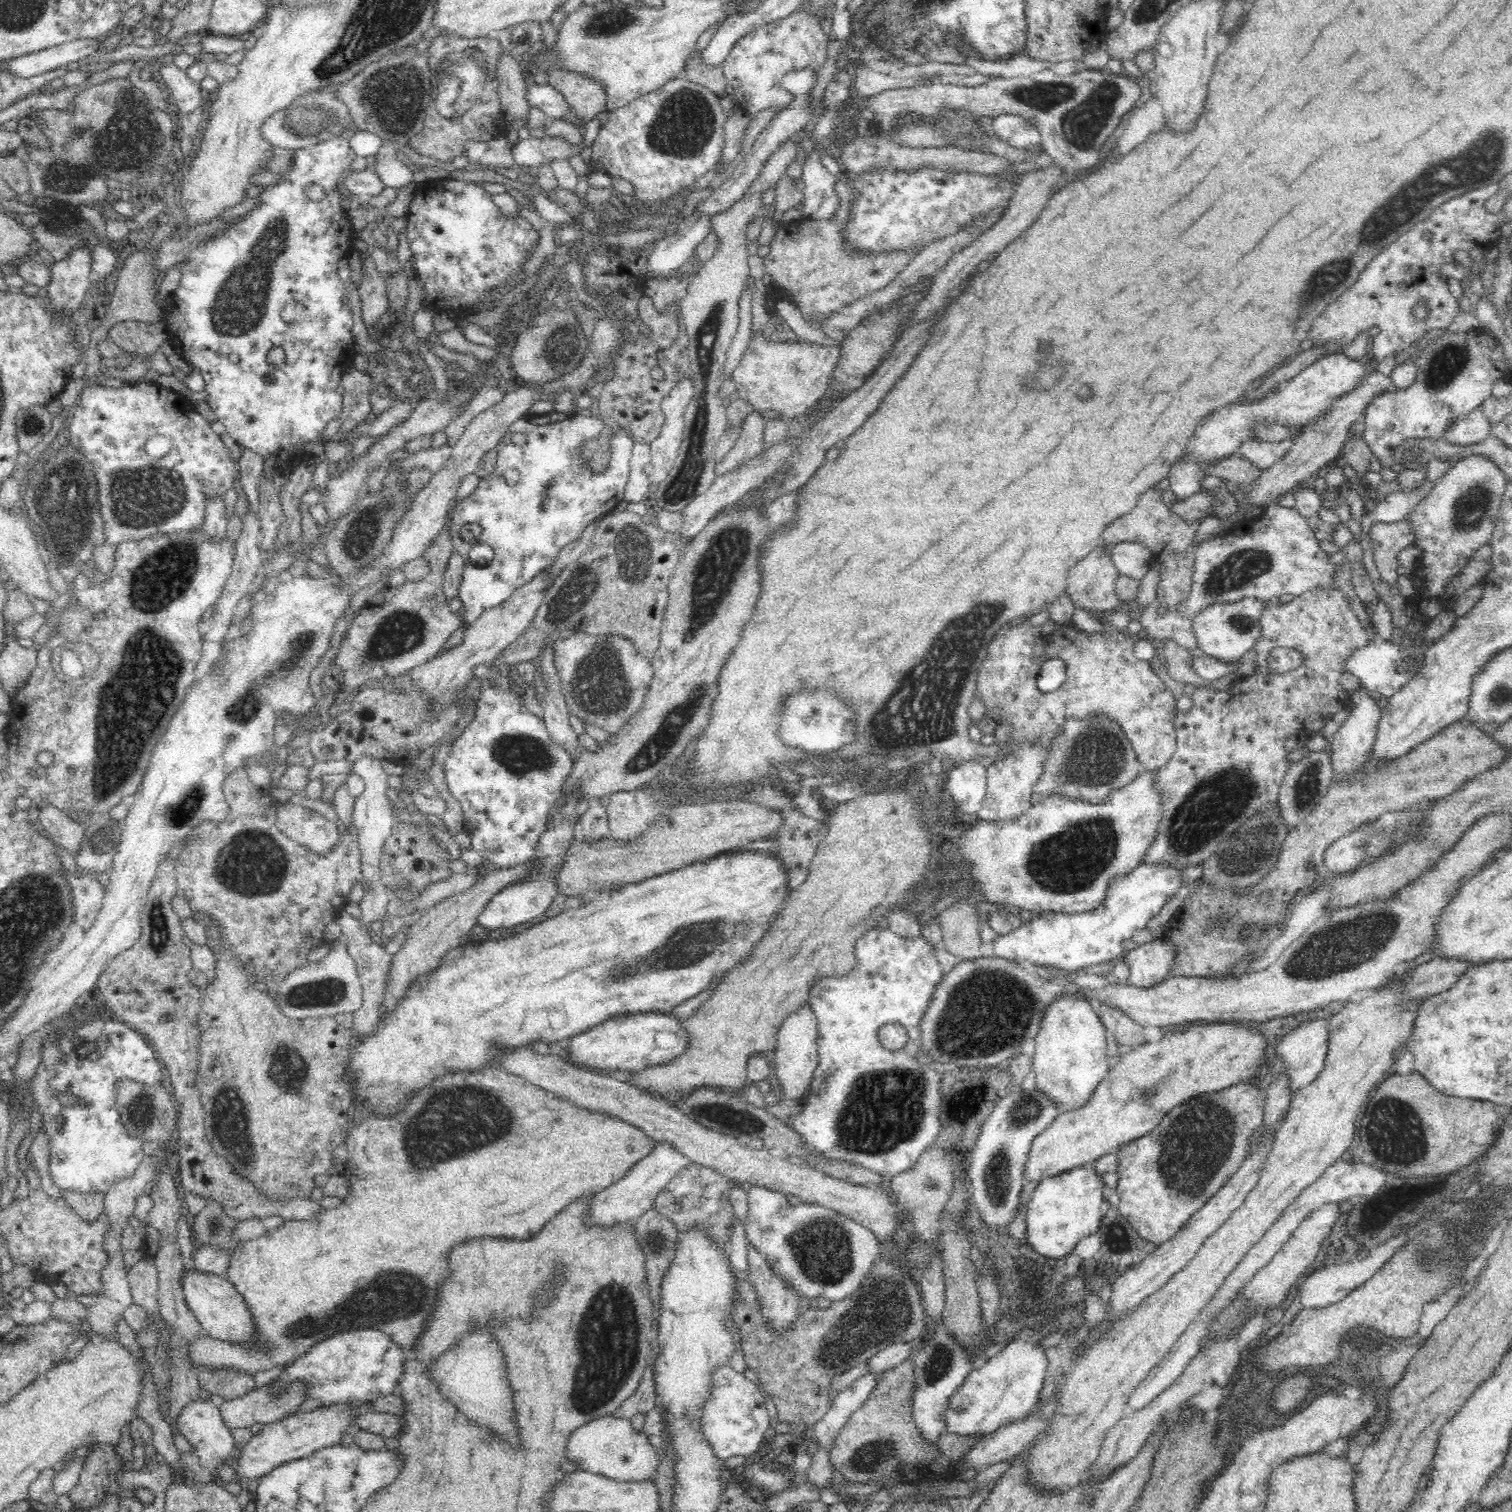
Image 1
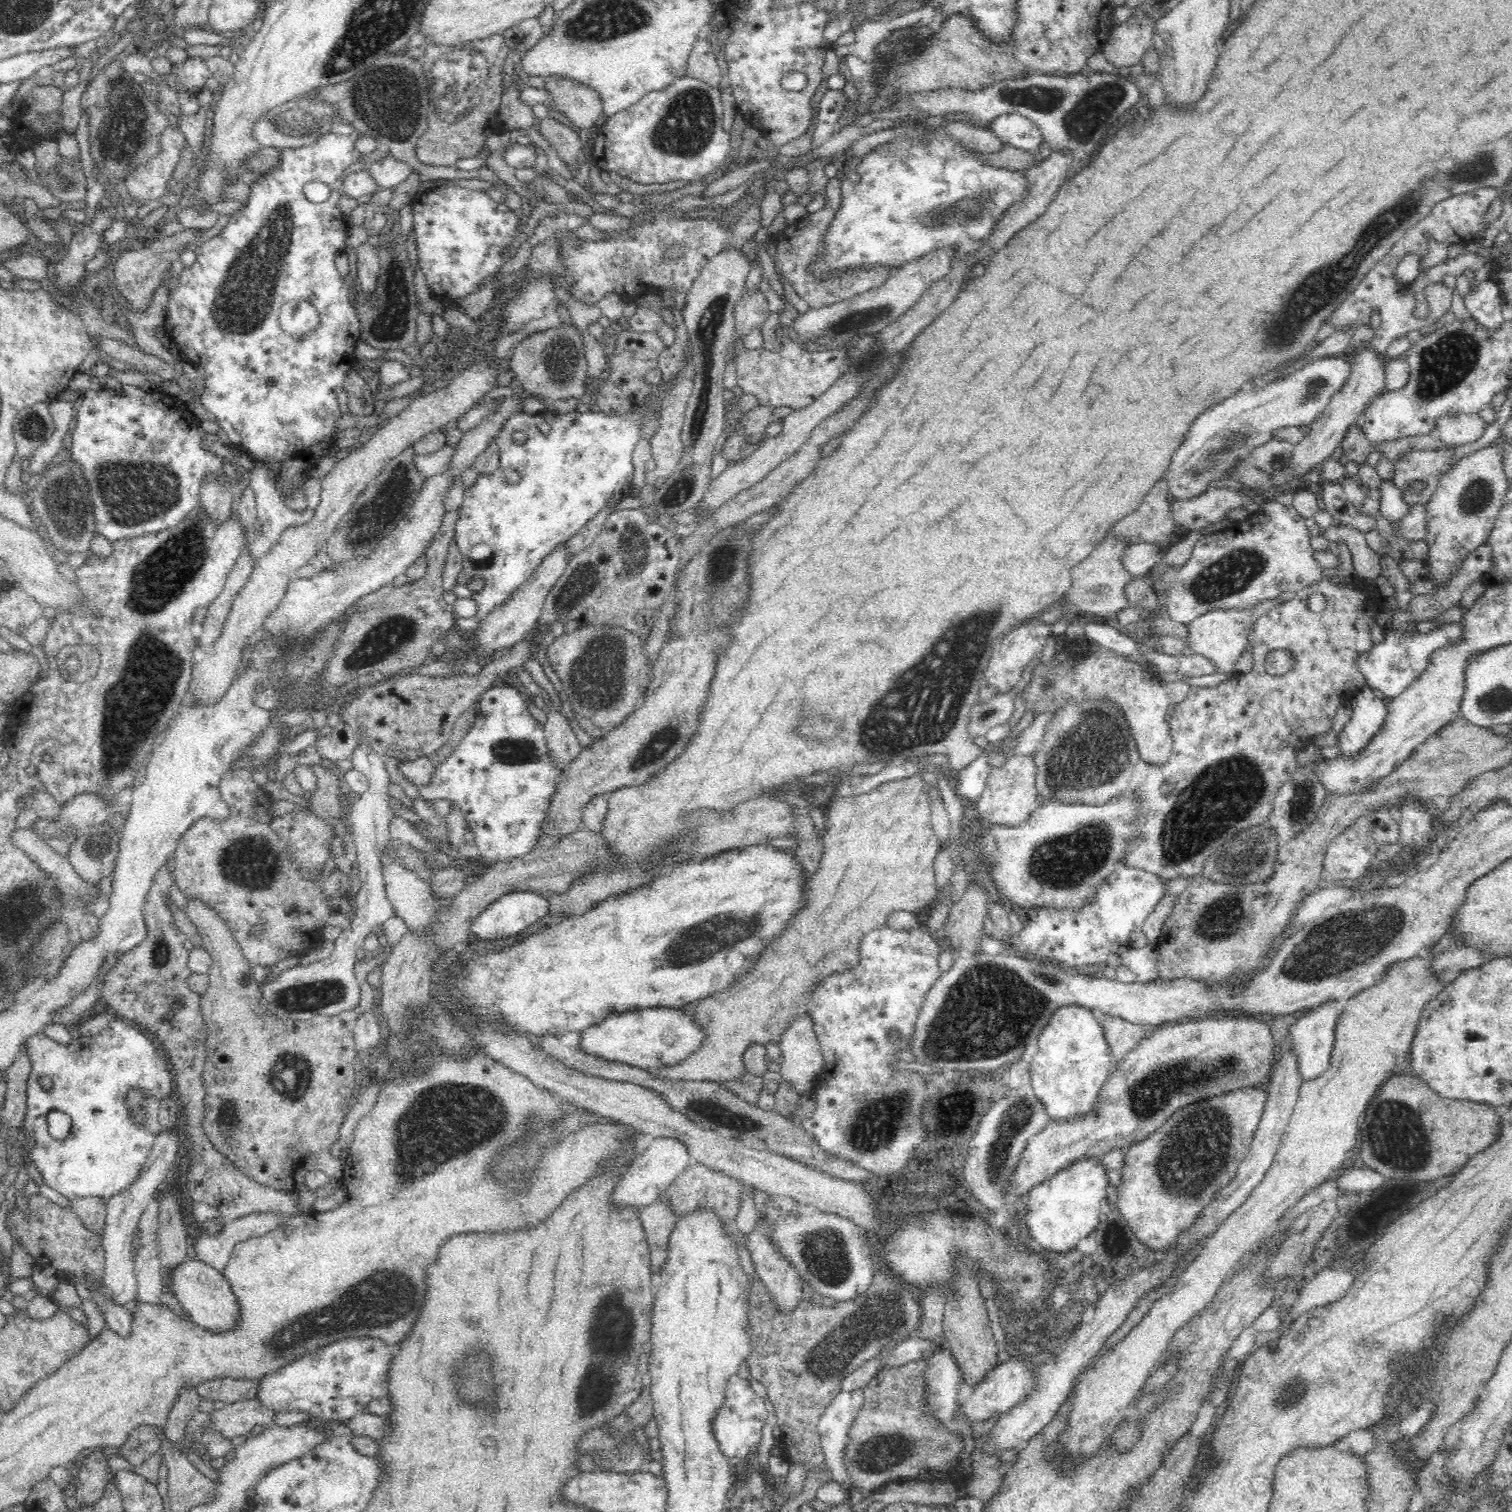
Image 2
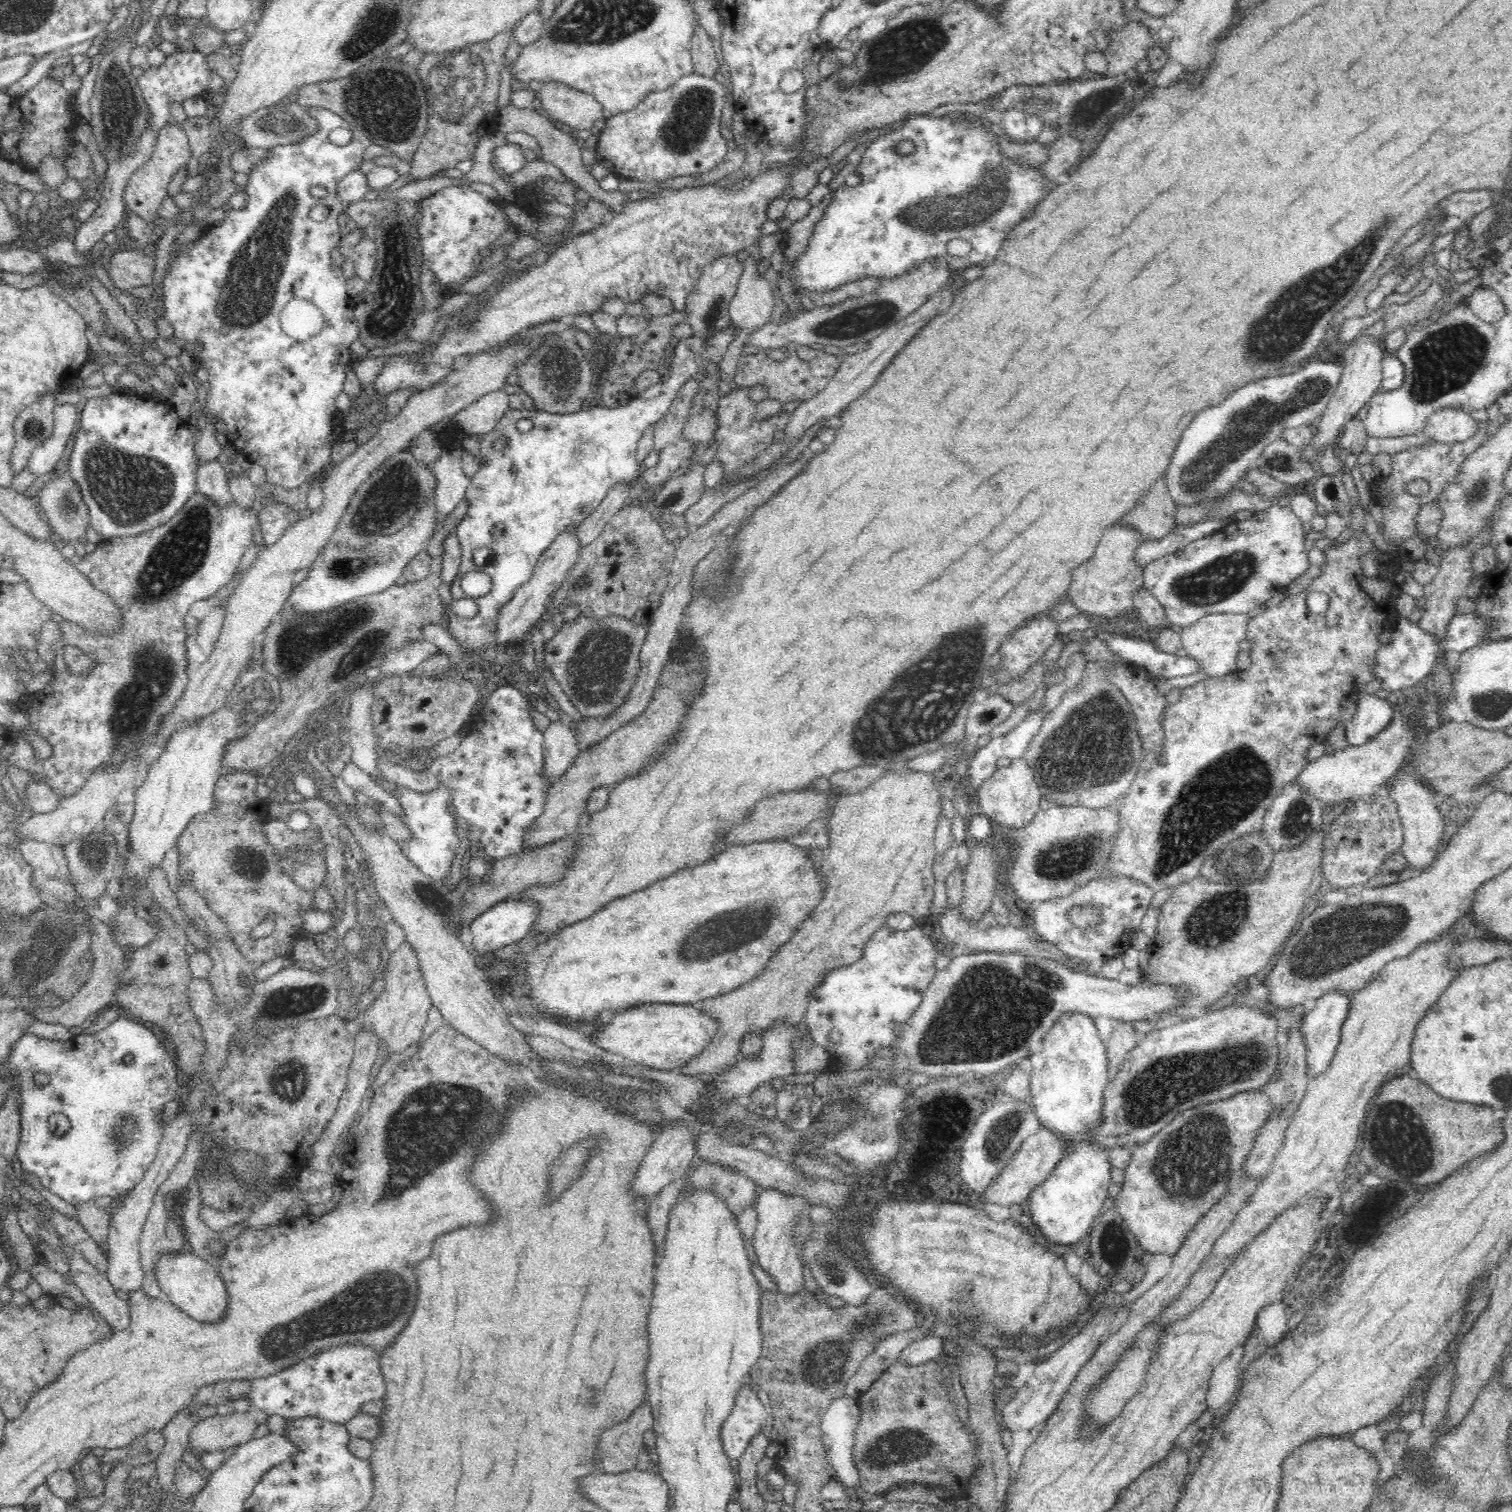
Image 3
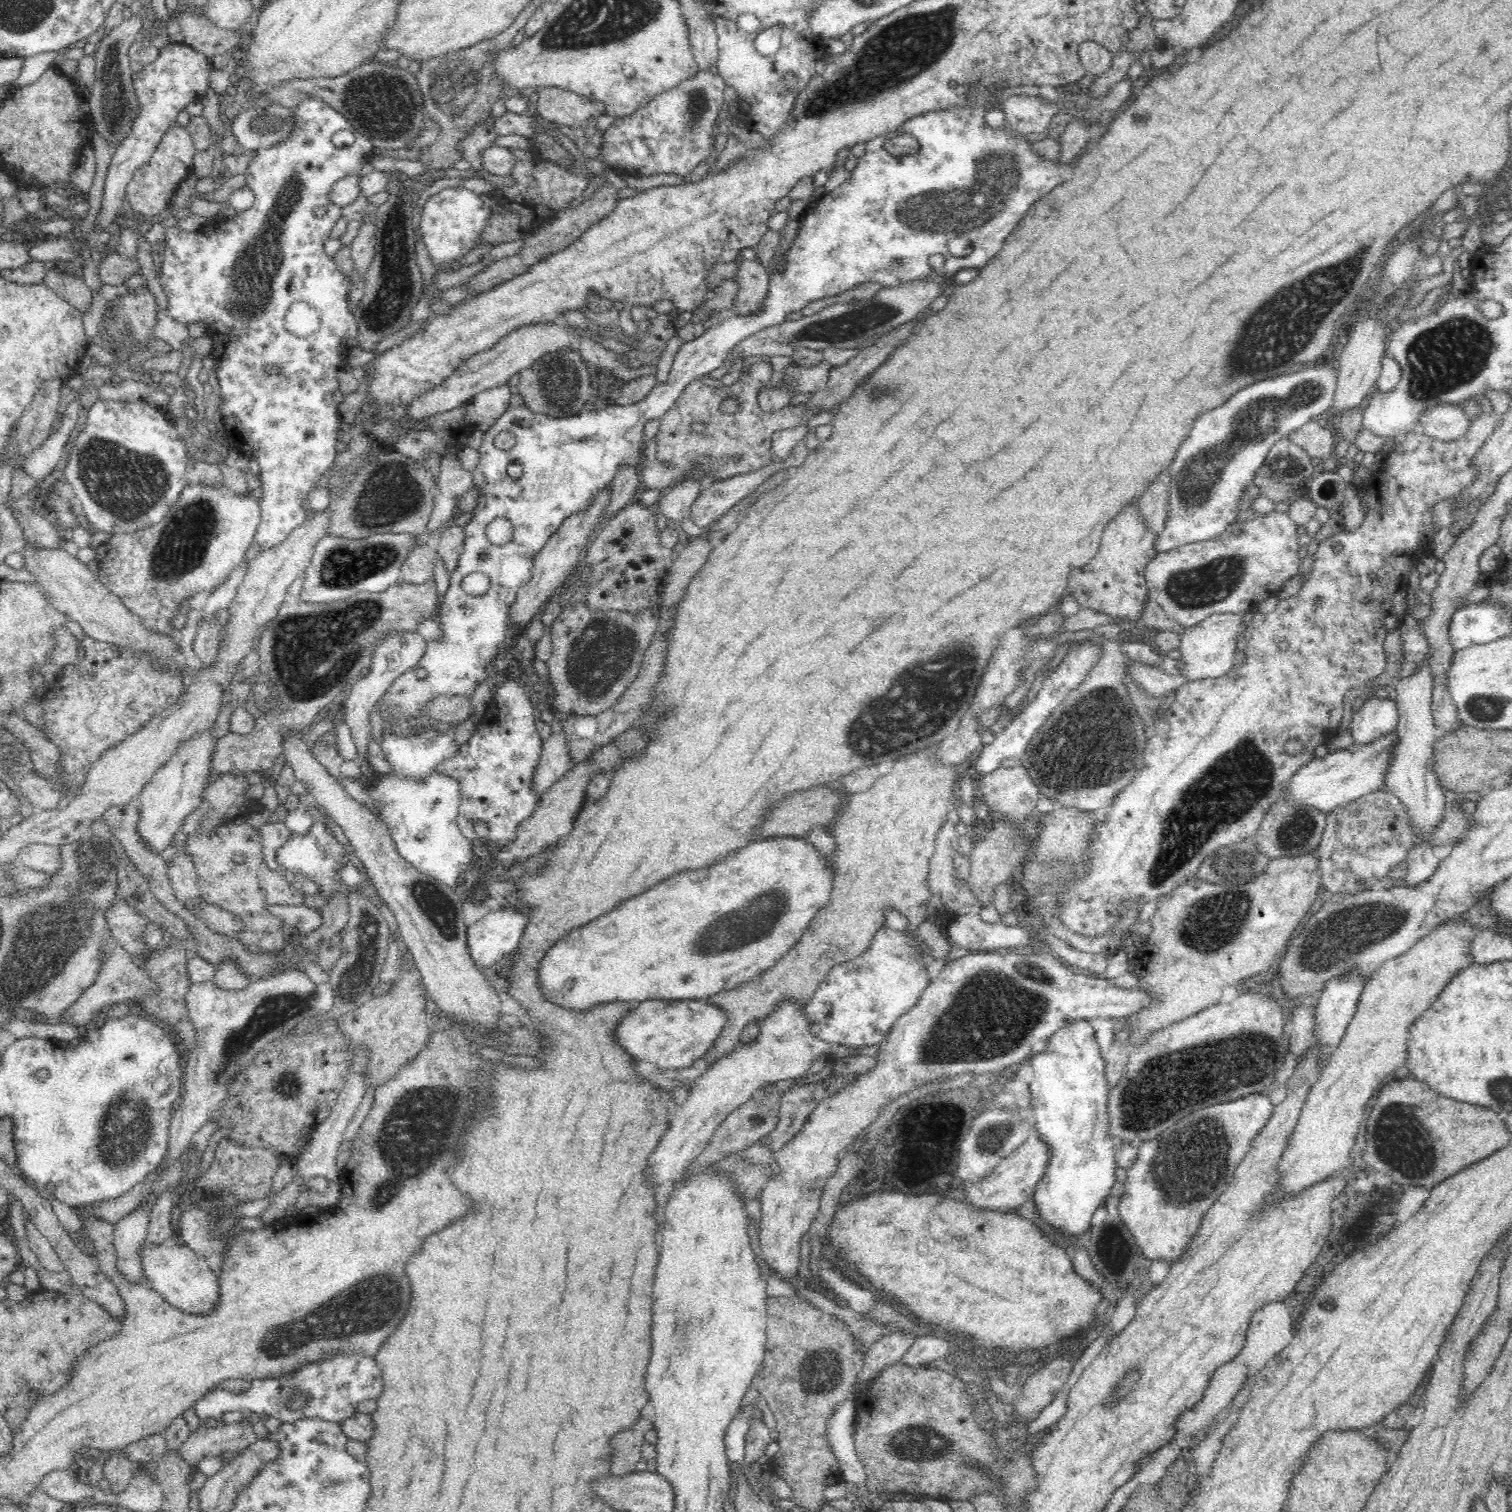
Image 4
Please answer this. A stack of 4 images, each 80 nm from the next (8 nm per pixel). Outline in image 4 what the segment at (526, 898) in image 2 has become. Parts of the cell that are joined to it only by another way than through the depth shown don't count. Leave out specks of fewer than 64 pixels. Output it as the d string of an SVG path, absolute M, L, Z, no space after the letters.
M504 907L467 927L470 954L479 968L490 968L518 949L527 922L524 912Z

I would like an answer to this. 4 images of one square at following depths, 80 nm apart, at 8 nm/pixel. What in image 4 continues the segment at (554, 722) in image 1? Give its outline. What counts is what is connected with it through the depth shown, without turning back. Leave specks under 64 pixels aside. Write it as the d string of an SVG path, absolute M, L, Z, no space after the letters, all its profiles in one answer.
M565 732L547 734L533 774L533 790L537 794L547 791L572 768Z

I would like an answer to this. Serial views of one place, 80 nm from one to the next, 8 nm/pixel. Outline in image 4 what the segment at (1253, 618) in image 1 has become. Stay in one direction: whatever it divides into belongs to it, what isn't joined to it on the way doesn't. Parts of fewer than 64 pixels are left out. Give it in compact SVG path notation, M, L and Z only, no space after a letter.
M1243 613L1238 614L1212 614L1196 624L1186 627L1181 632L1179 650L1183 662L1181 666L1182 678L1186 681L1205 680L1206 678L1219 678L1234 668L1234 652L1238 634L1243 633L1246 623L1242 622Z

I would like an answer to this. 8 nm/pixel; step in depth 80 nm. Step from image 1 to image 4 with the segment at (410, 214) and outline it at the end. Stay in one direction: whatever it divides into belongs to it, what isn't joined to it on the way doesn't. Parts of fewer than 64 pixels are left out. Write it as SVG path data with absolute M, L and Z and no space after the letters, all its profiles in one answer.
M461 186L444 188L426 200L424 209L421 210L418 230L432 263L439 266L438 270L452 271L446 264L452 264L456 258L470 252L479 244L481 232L487 225L491 212L491 209L480 200L477 192Z

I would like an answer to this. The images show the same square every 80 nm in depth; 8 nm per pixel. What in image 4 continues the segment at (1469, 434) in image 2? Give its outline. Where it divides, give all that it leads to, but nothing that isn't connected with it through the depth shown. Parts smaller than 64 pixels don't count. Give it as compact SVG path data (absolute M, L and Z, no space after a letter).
M1438 404L1422 413L1420 425L1424 434L1441 441L1462 438L1470 428L1470 418L1456 404Z

